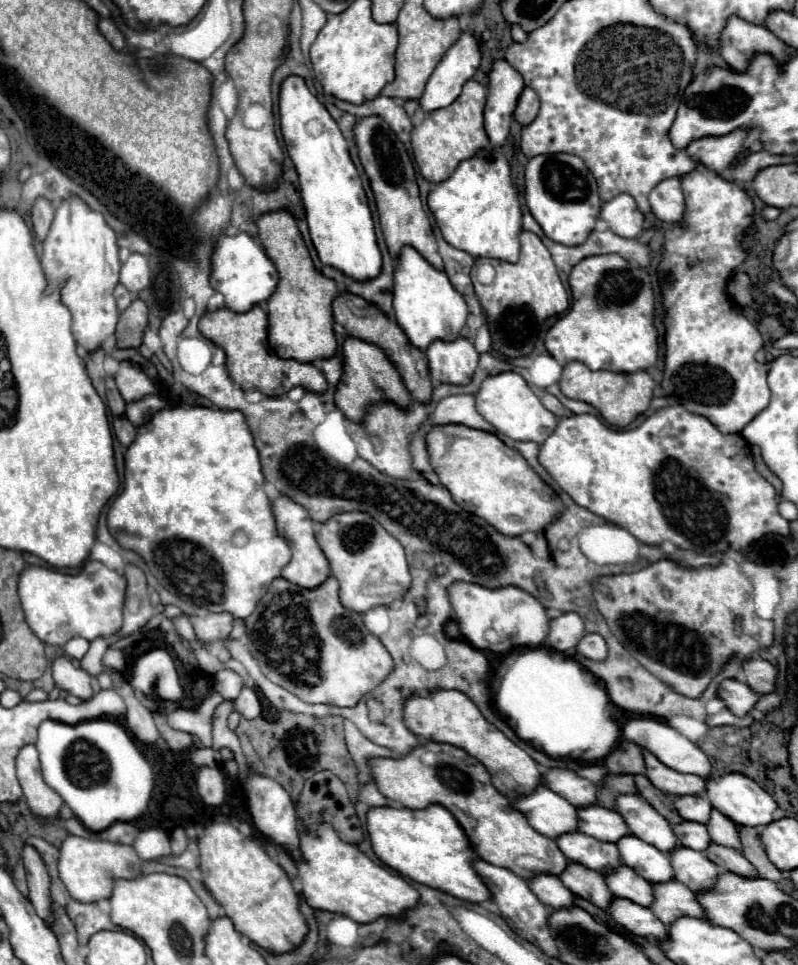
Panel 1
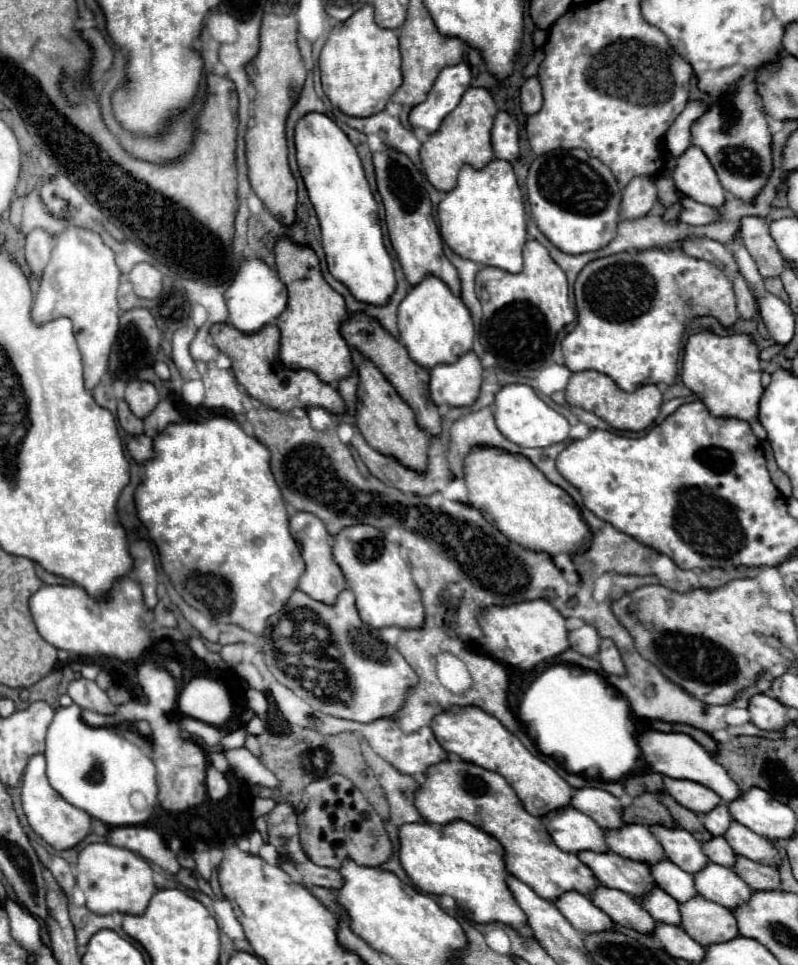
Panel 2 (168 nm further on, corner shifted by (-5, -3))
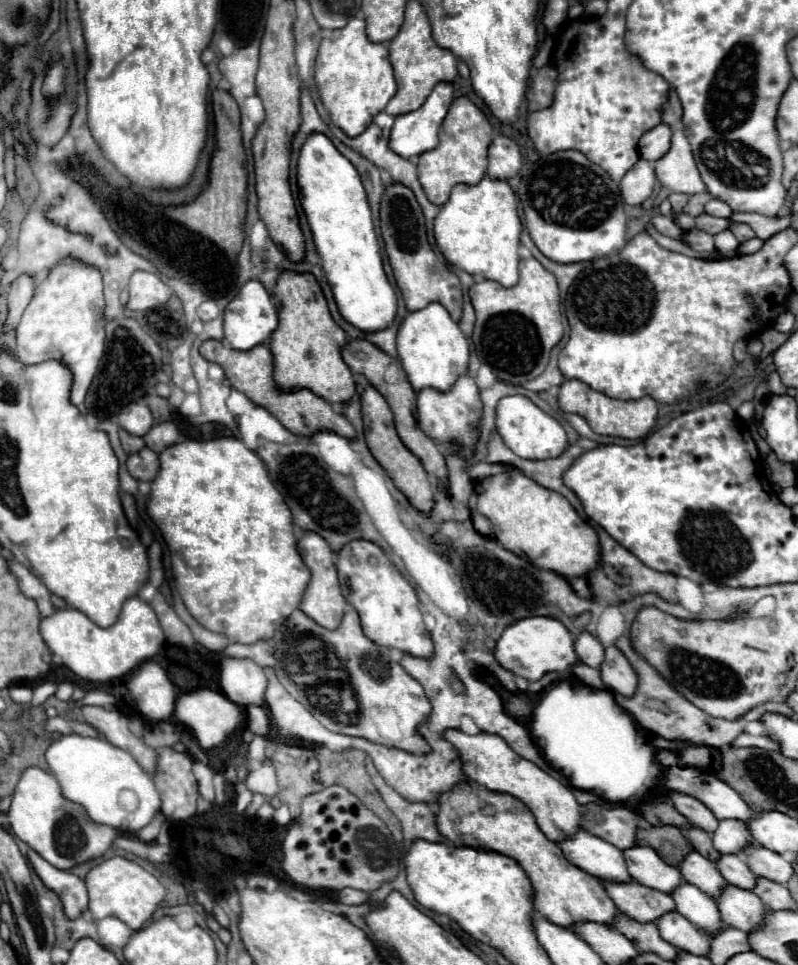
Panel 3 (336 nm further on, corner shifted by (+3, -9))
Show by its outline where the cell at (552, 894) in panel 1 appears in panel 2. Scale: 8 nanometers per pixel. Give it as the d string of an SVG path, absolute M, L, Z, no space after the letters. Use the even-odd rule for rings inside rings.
M568 891L556 901L556 907L582 933L614 931L614 921L604 911L600 911L586 895Z

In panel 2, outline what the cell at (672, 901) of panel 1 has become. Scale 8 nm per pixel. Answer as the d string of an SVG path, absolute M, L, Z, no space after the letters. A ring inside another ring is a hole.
M694 897L694 901L686 901L686 905L680 905L680 913L682 929L690 933L690 937L702 947L738 937L738 923L732 911L704 897Z

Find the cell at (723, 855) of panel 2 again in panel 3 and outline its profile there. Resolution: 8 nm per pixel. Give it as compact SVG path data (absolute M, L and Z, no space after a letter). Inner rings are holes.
M720 855L720 859L716 861L716 867L730 885L736 885L742 889L754 887L756 875L748 869L748 865L740 855Z

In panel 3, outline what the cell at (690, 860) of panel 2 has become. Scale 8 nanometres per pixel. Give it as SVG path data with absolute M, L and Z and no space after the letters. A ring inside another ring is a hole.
M690 851L690 855L686 855L686 859L678 865L678 869L688 883L696 885L700 891L704 891L710 897L718 897L722 887L726 885L716 865L710 859L702 857L698 851Z

